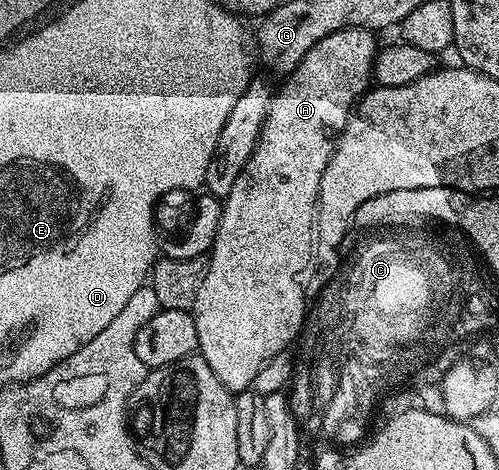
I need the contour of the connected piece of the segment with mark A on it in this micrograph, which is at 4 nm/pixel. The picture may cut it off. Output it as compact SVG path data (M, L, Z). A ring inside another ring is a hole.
M343 28L334 34L326 34L326 38L322 38L322 42L318 42L314 46L310 46L310 50L306 50L302 62L298 62L294 71L287 73L285 80L288 81L280 89L278 87L275 89L258 142L251 154L248 155L248 161L242 174L238 174L238 178L234 178L234 186L230 186L230 194L223 197L218 234L212 243L212 251L206 260L204 277L198 286L194 315L198 326L199 355L204 357L210 370L214 370L218 382L222 382L222 386L226 386L233 394L249 391L254 382L254 374L258 374L258 370L262 370L262 366L267 360L274 358L274 354L285 351L289 347L288 343L292 344L300 336L301 329L305 324L304 284L300 281L300 275L307 270L308 263L312 260L312 248L314 252L316 205L320 203L322 174L326 174L326 166L330 162L332 152L336 149L336 142L340 139L340 134L345 126L348 125L348 119L352 117L360 97L369 91L370 85L373 83L373 64L378 51L376 36L375 31L366 28Z

